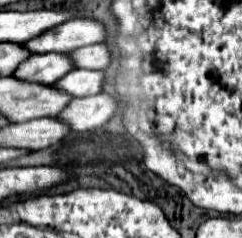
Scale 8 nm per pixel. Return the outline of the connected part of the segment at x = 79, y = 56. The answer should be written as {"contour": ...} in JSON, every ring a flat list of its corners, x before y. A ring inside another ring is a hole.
{"contour":[[94,44,84,46,72,52,72,60,76,68,88,68,88,70,104,70,112,64,112,50,108,44]]}

